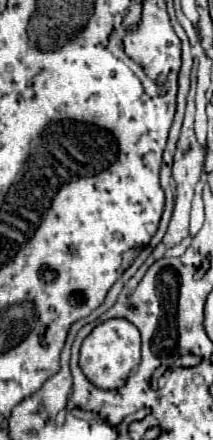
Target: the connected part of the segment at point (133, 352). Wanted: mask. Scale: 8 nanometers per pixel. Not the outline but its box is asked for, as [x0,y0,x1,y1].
[80,318,140,390]

